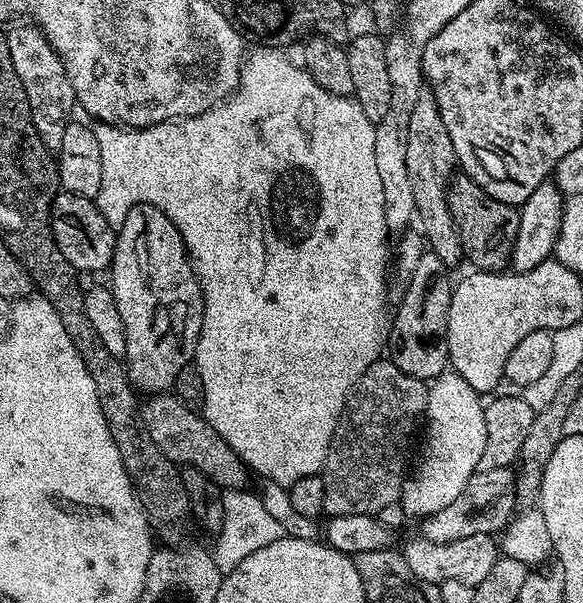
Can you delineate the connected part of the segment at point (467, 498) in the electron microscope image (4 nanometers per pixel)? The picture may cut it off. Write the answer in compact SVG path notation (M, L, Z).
M488 469L479 471L464 483L464 491L444 507L444 511L434 513L421 522L421 536L427 537L436 543L446 543L456 539L468 539L468 535L477 533L497 534L510 524L510 518L516 513L516 498L514 496L515 470Z

